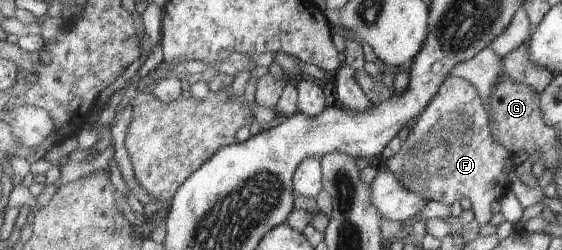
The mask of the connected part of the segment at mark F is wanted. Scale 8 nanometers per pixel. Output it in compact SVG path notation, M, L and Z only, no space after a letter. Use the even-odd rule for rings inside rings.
M449 76L433 101L417 121L410 126L409 136L394 158L382 163L383 170L393 172L401 184L411 191L421 192L429 201L447 205L468 198L481 226L491 221L489 205L509 193L505 164L511 152L496 142L488 108L478 89L469 80Z

